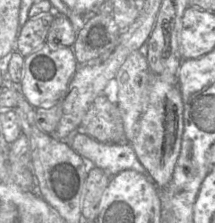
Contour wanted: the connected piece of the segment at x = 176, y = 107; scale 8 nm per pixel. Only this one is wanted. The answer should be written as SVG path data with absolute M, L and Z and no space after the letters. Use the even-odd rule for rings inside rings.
M152 77L147 103L136 126L136 135L129 143L159 189L165 188L172 179L181 152L183 133L184 106L178 85Z

